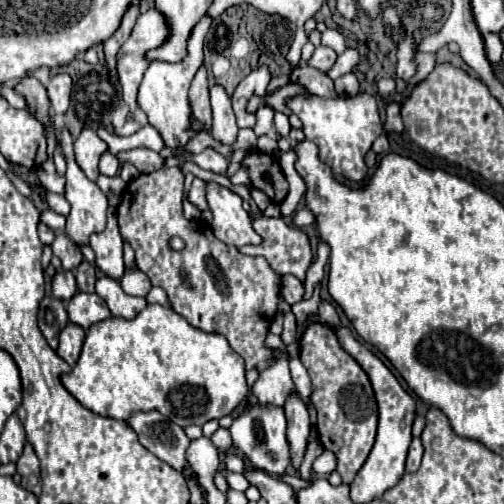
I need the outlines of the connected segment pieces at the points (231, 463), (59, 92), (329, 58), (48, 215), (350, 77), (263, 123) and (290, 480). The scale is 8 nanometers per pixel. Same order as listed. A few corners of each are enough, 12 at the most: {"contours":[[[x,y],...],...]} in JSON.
{"contours":[[[233,452],[225,454],[227,470],[243,472],[245,462],[239,454]],[[61,72],[47,84],[49,108],[63,116],[71,102],[71,76]],[[319,46],[309,66],[327,70],[335,64],[333,48]],[[41,212],[41,222],[55,234],[65,230],[65,218]],[[345,74],[335,80],[339,96],[355,96],[359,80],[355,74]],[[269,106],[257,110],[255,134],[273,134],[273,110]],[[281,474],[279,480],[291,484],[297,492],[311,486],[299,474]]]}

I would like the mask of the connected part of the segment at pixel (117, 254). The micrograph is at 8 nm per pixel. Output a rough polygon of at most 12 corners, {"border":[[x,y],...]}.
{"border":[[115,208],[107,228],[89,236],[95,264],[109,278],[119,280],[123,266],[123,238]]}

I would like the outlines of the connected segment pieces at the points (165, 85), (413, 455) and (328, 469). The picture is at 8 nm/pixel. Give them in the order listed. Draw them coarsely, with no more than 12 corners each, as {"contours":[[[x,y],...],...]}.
{"contours":[[[211,18],[193,28],[179,64],[153,60],[137,104],[169,148],[183,146],[187,92],[203,62]],[[413,438],[405,472],[415,472],[421,464],[423,446]],[[325,450],[313,462],[317,476],[329,476],[337,466],[333,452]]]}

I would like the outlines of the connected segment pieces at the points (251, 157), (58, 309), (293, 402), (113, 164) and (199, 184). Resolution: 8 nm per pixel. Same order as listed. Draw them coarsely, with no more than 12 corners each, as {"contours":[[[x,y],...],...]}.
{"contours":[[[251,150],[241,160],[253,188],[281,204],[289,182],[273,154]],[[43,298],[39,330],[57,350],[59,334],[67,326],[65,304]],[[289,394],[283,404],[291,462],[299,468],[311,430],[309,410]],[[109,150],[99,160],[99,172],[115,176],[119,158]],[[195,178],[187,200],[205,210],[205,182]]]}

